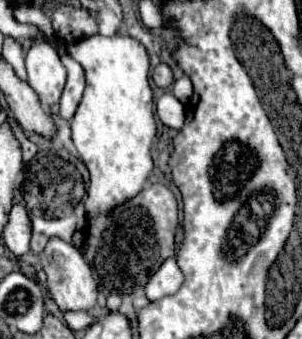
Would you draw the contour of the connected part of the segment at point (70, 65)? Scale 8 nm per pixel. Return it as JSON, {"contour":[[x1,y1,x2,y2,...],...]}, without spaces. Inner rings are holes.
{"contour":[[65,54,61,60,63,60,63,66,67,68,67,84,65,84,61,102,59,102,59,106,61,106,59,114,65,120,71,120,73,114,75,114,75,108,81,102,81,96,83,96,85,72,83,72,83,68,69,54]]}

